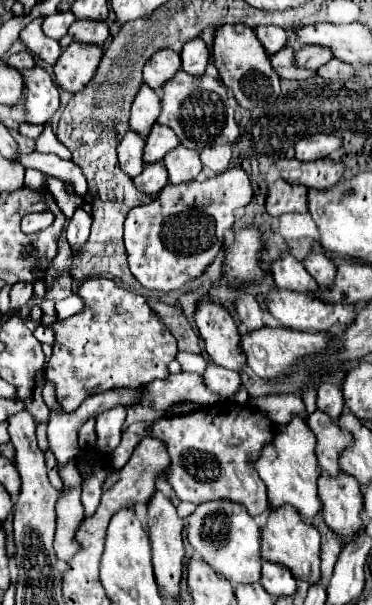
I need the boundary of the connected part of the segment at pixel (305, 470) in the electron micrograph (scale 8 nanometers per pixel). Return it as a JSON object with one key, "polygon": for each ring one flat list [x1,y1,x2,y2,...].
{"polygon":[[294,418,288,426,278,426,278,434,274,442,262,448,258,462,254,464,258,476,264,480,268,488,268,502,270,508,276,510,280,506,294,506,304,522,312,522,312,518,320,512,322,502,318,496,318,478,322,474,318,460,316,460,316,436,300,418]]}

